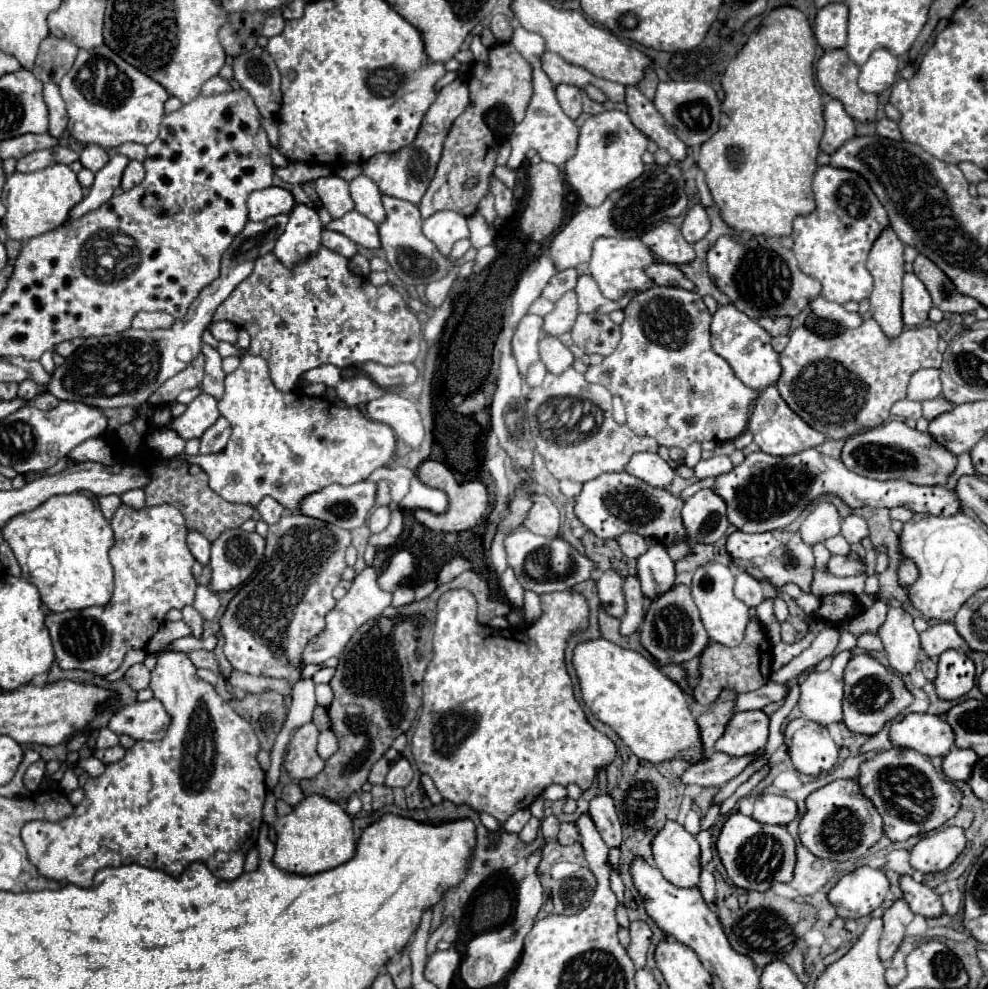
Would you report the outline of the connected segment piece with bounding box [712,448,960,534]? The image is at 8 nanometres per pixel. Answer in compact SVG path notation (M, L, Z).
M816 448L804 450L792 456L770 456L766 452L748 454L746 460L732 472L716 478L712 490L724 498L728 510L726 518L740 532L760 534L768 530L782 530L792 524L804 508L808 508L822 494L836 494L846 506L878 506L894 508L904 506L912 512L932 514L932 516L952 516L960 510L960 502L952 490L944 486L918 486L904 480L872 480L848 470L842 460L820 454Z

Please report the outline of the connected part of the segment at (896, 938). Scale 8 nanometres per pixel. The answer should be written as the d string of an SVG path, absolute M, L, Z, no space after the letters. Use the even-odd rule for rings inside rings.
M894 900L894 904L884 910L884 916L882 916L884 932L880 938L880 952L878 952L880 960L892 960L894 952L904 940L906 926L912 922L912 918L914 918L914 912L904 900Z

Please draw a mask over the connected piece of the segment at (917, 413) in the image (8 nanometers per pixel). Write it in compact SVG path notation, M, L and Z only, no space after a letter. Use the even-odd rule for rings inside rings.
M900 400L892 406L890 410L892 416L898 416L898 418L912 418L912 420L918 420L922 416L922 406L920 402L912 402L912 400Z

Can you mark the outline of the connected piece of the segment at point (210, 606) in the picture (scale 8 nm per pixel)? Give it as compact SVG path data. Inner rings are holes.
M198 586L192 606L202 614L204 620L214 620L220 608L220 600L218 600L218 594L212 592L208 586Z

